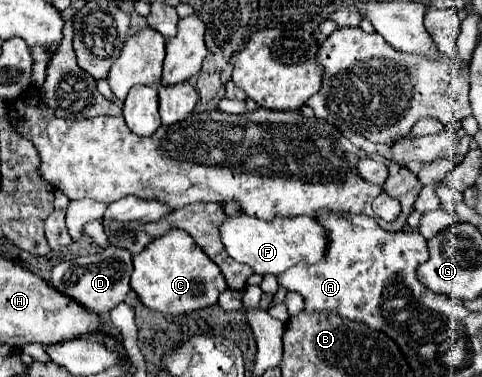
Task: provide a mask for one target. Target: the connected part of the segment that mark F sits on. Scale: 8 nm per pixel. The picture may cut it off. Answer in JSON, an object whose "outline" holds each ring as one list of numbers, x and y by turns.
{"outline":[[239,210,235,216,227,216,227,220,219,226,221,242,227,248,227,254,241,264,253,268,255,274,283,274,287,268,295,266,301,260,319,262,327,250,327,234,325,230,309,216,295,218,273,218,261,220]]}

